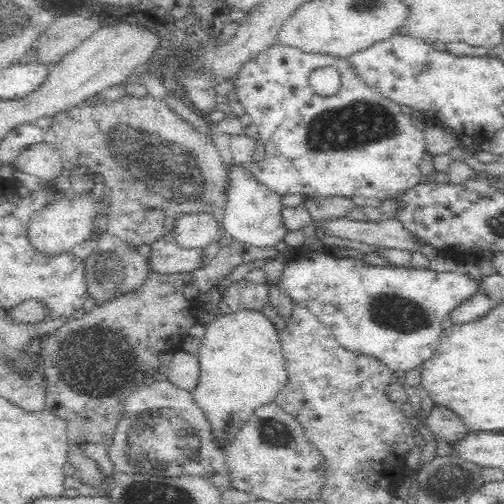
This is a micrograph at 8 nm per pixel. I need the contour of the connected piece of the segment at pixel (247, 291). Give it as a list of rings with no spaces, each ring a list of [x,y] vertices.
[[[245,278],[237,283],[231,284],[226,292],[221,295],[218,314],[228,314],[236,310],[259,310],[271,318],[278,331],[281,331],[287,324],[276,309],[270,304],[268,284],[252,283]]]

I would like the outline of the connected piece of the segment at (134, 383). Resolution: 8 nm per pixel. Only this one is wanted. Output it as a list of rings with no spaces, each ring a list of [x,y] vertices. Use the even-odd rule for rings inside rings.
[[[151,269],[145,275],[144,282],[134,290],[120,294],[110,292],[104,302],[92,305],[91,310],[85,311],[81,318],[68,320],[62,328],[42,337],[40,360],[48,376],[45,408],[67,419],[71,446],[80,449],[88,460],[94,461],[107,478],[115,474],[108,451],[128,396],[161,370],[163,359],[187,339],[188,328],[194,324],[204,327],[218,316],[204,309],[199,310],[196,316],[193,314],[190,301],[182,293],[182,288],[190,282],[194,283],[189,272],[164,274]]]

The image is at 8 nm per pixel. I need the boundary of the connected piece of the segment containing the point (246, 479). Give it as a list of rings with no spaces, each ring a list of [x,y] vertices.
[[[278,403],[256,406],[228,444],[227,467],[231,470],[233,488],[249,492],[255,499],[280,503],[284,498],[320,499],[322,473],[318,471],[320,455],[304,438],[304,430]]]

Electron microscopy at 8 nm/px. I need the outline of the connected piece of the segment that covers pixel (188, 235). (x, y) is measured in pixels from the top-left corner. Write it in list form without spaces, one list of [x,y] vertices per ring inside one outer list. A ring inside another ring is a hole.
[[[207,212],[183,214],[172,233],[176,234],[177,243],[182,248],[204,248],[223,236],[222,224],[215,215]]]

